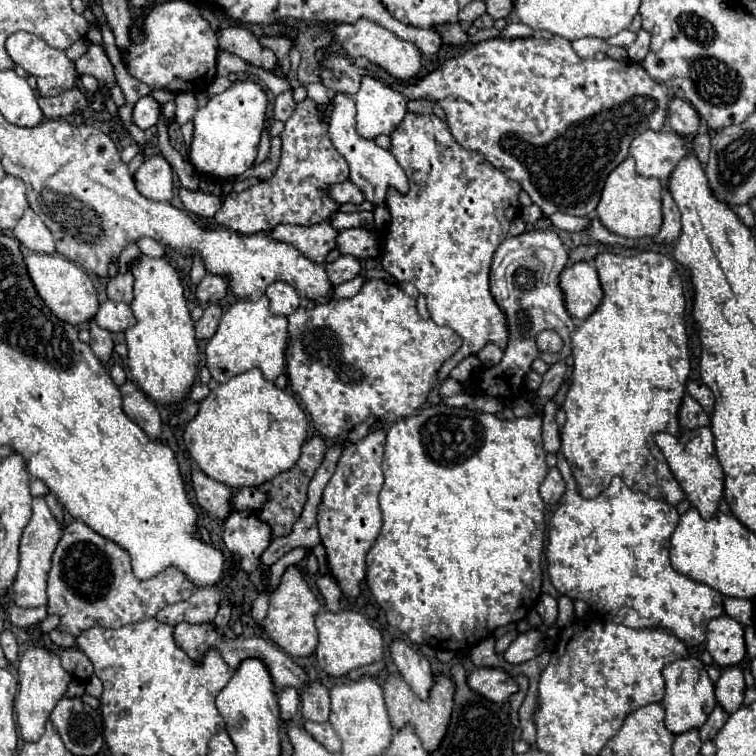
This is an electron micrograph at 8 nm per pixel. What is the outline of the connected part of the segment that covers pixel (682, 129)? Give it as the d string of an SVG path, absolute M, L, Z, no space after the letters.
M674 98L670 102L668 122L674 128L674 132L678 132L680 136L686 138L686 142L690 142L694 138L694 134L698 132L698 126L700 126L700 118L698 118L696 110L680 98Z

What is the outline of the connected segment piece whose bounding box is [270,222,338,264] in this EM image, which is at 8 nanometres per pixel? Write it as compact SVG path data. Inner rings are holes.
M330 222L314 224L314 226L292 226L282 224L276 226L270 236L280 242L288 242L294 248L298 248L306 258L314 262L324 262L328 252L336 248L338 230Z

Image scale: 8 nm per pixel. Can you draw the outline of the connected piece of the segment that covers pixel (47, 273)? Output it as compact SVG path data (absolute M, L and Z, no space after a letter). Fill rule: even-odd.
M28 254L26 266L30 272L30 278L40 294L40 298L46 302L46 306L64 322L72 326L80 326L88 320L92 320L98 312L98 294L84 270L80 270L74 262L60 254Z

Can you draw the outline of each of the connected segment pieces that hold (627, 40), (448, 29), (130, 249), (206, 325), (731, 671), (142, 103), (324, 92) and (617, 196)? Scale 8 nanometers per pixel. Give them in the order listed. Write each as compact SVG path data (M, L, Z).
M622 30L620 34L606 38L606 42L608 42L610 46L626 46L626 48L628 48L634 40L636 40L636 34L630 32L630 30Z
M452 22L452 24L434 26L432 30L434 30L434 32L438 32L438 34L440 34L440 38L442 38L442 42L446 42L446 44L462 46L462 44L466 44L466 42L470 40L470 38L468 38L468 34L462 30L460 22Z
M132 242L132 244L128 244L124 250L122 250L122 254L120 254L120 258L118 258L118 262L120 262L120 268L118 268L118 272L124 272L124 270L128 270L128 262L132 262L136 256L140 254L140 248Z
M210 304L204 310L202 318L196 322L196 336L198 336L198 340L210 340L210 336L214 336L220 316L222 316L222 310L216 304Z
M732 666L732 668L726 668L720 676L720 680L716 682L716 700L718 704L728 712L736 712L744 700L744 692L746 692L746 686L744 686L744 676L742 676L742 670Z
M144 96L134 104L132 110L132 122L140 128L140 130L148 130L150 126L156 124L160 114L160 104L152 98L152 96Z
M312 82L312 84L306 84L306 90L308 90L308 98L312 98L314 102L318 102L320 108L324 108L330 100L330 92L328 88L322 84L322 82Z
M628 156L618 168L614 168L604 184L596 214L600 222L618 236L644 238L656 236L662 226L662 186L658 178L644 178L634 168L634 158Z

